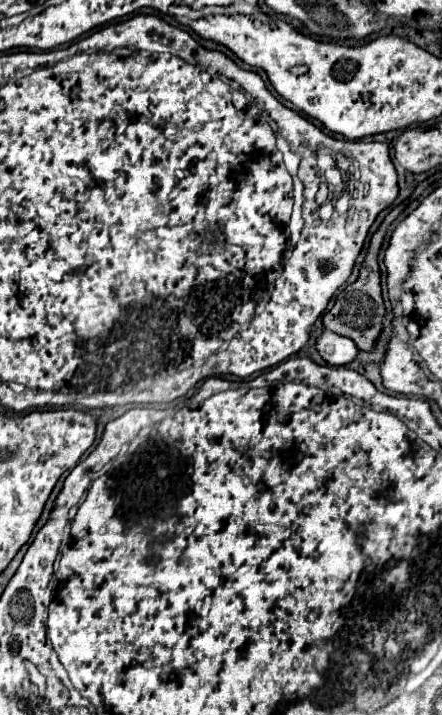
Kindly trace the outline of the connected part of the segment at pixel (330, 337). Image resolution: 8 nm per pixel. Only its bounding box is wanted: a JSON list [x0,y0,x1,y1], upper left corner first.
[316,330,358,366]

